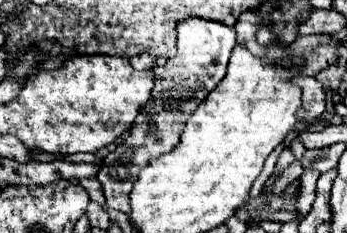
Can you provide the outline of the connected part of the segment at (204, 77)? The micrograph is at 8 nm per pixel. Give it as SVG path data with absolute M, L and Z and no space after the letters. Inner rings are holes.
M185 19L177 27L177 55L165 65L167 67L179 67L179 75L175 77L155 77L155 89L151 103L143 105L135 123L123 133L123 141L117 145L113 153L109 153L101 161L101 169L97 179L103 185L103 193L107 199L107 205L111 209L129 213L129 193L133 187L137 169L145 167L149 159L173 151L173 147L179 145L181 131L187 123L187 119L193 115L193 111L199 107L199 103L217 87L217 83L225 77L227 61L231 55L231 49L237 43L237 35L233 27L227 27L225 23L215 23L207 19Z

